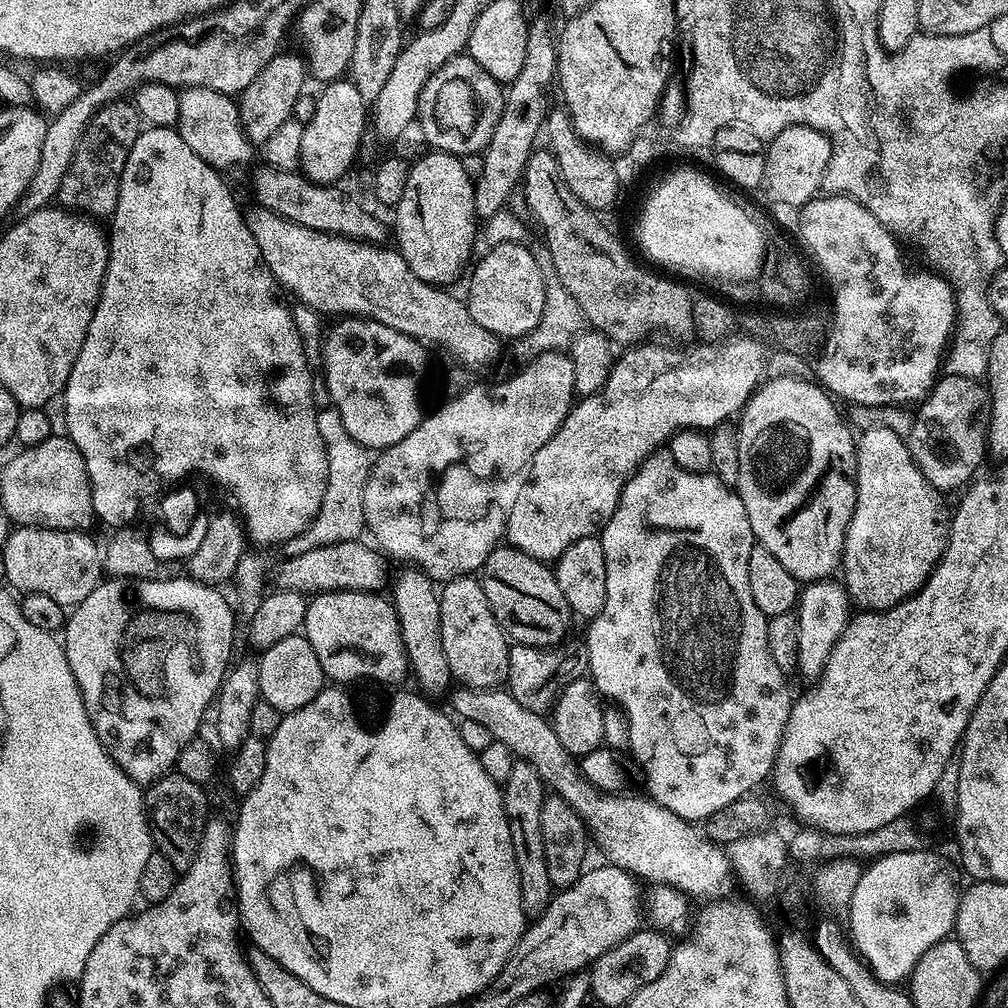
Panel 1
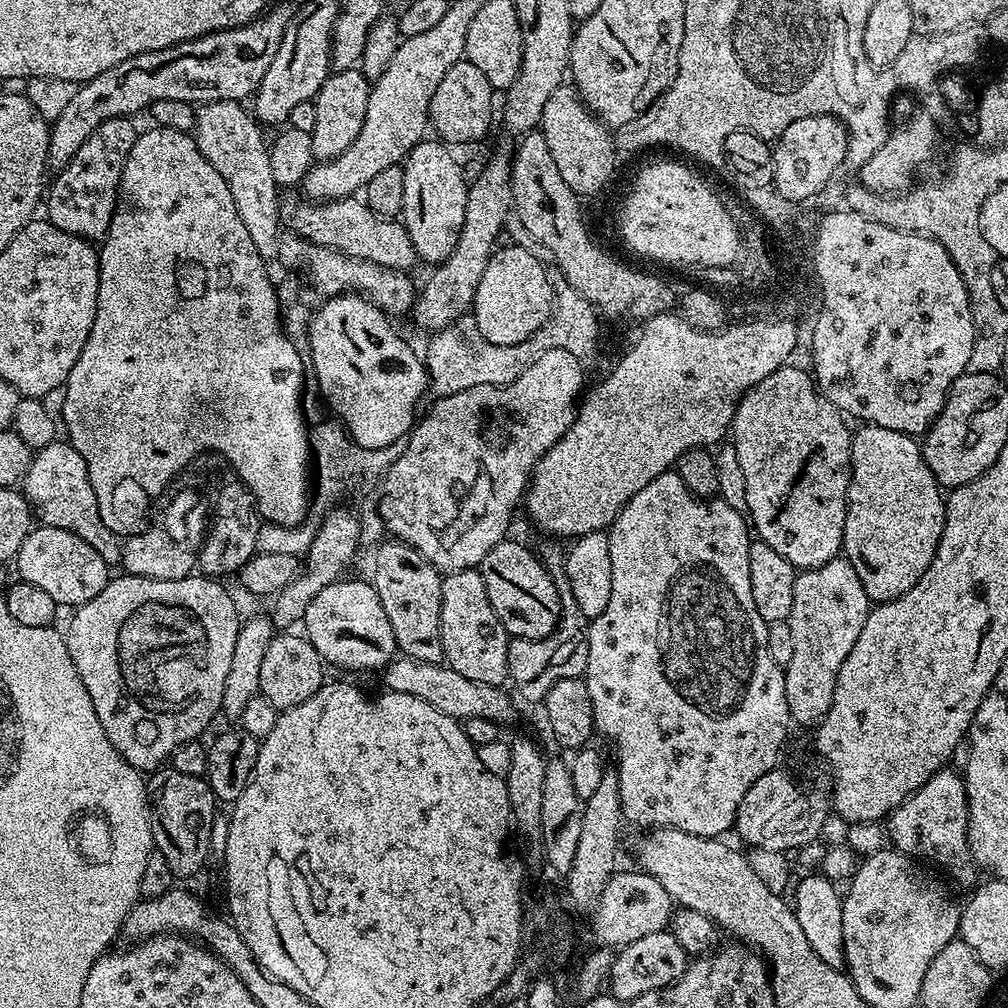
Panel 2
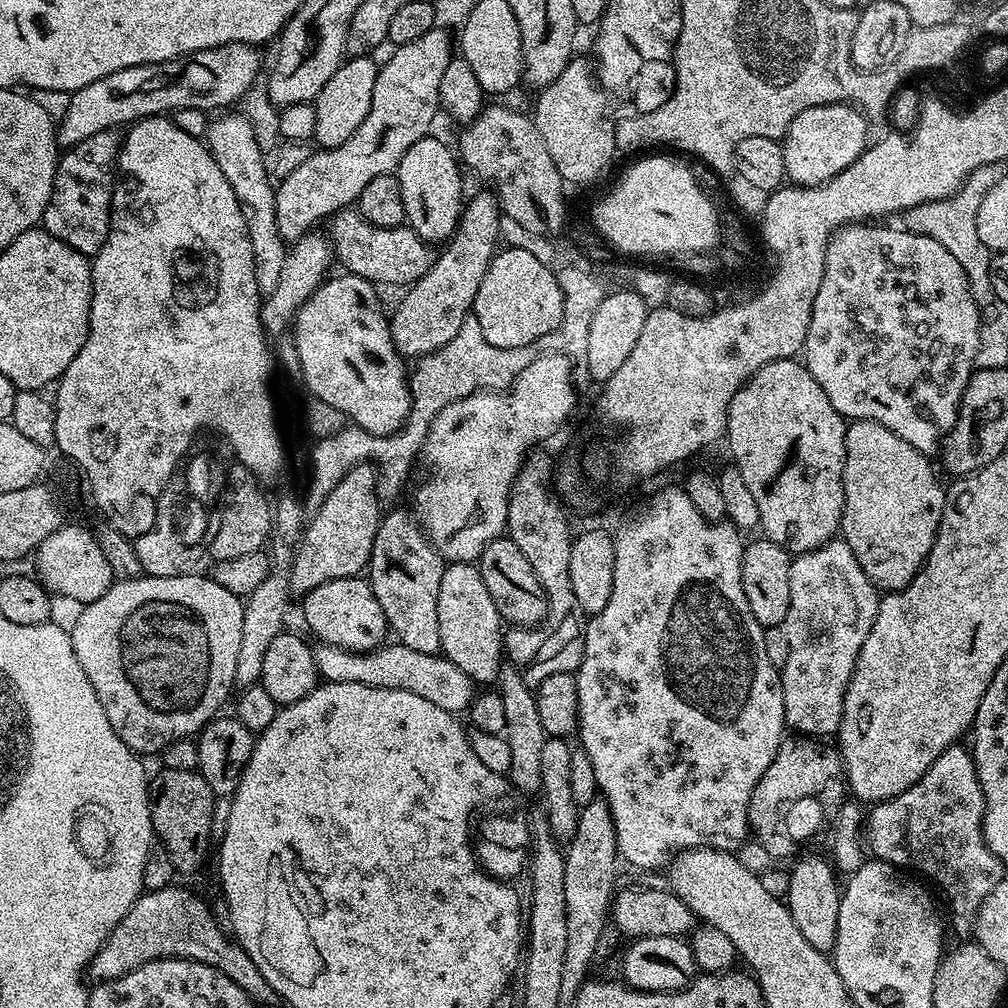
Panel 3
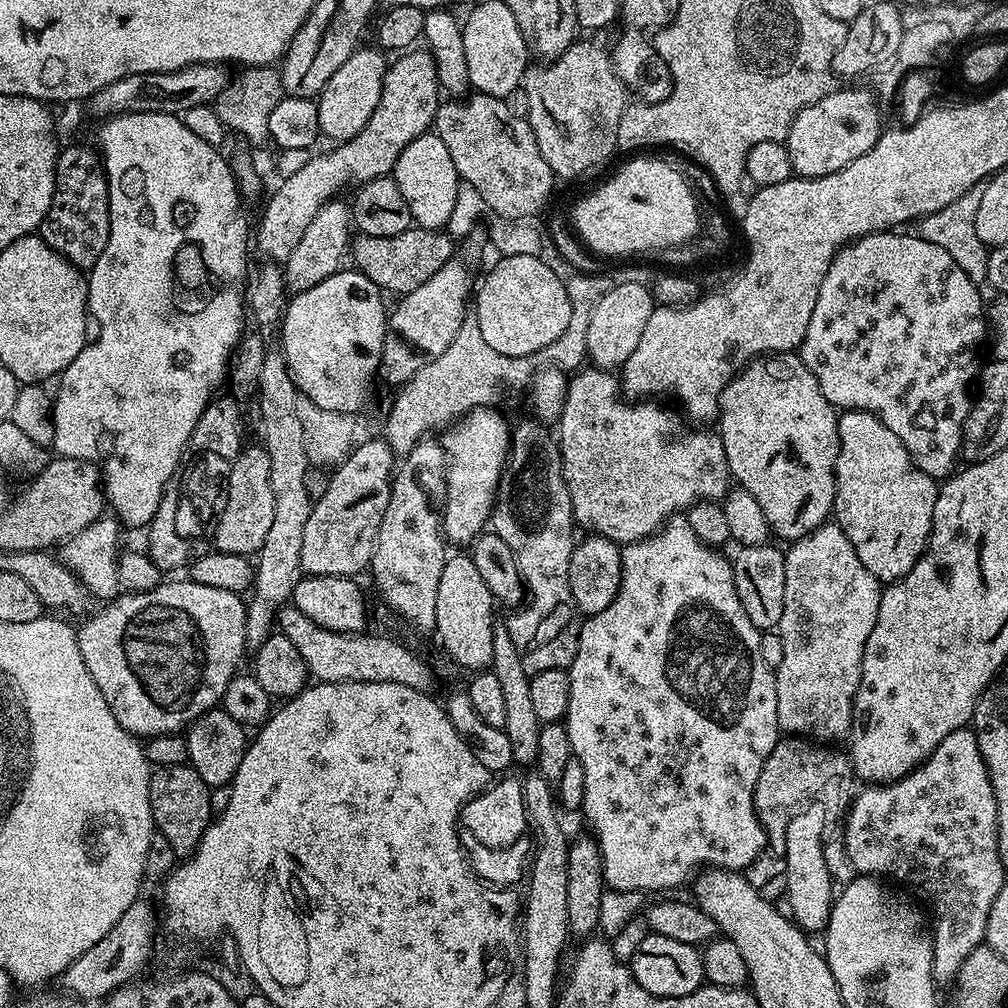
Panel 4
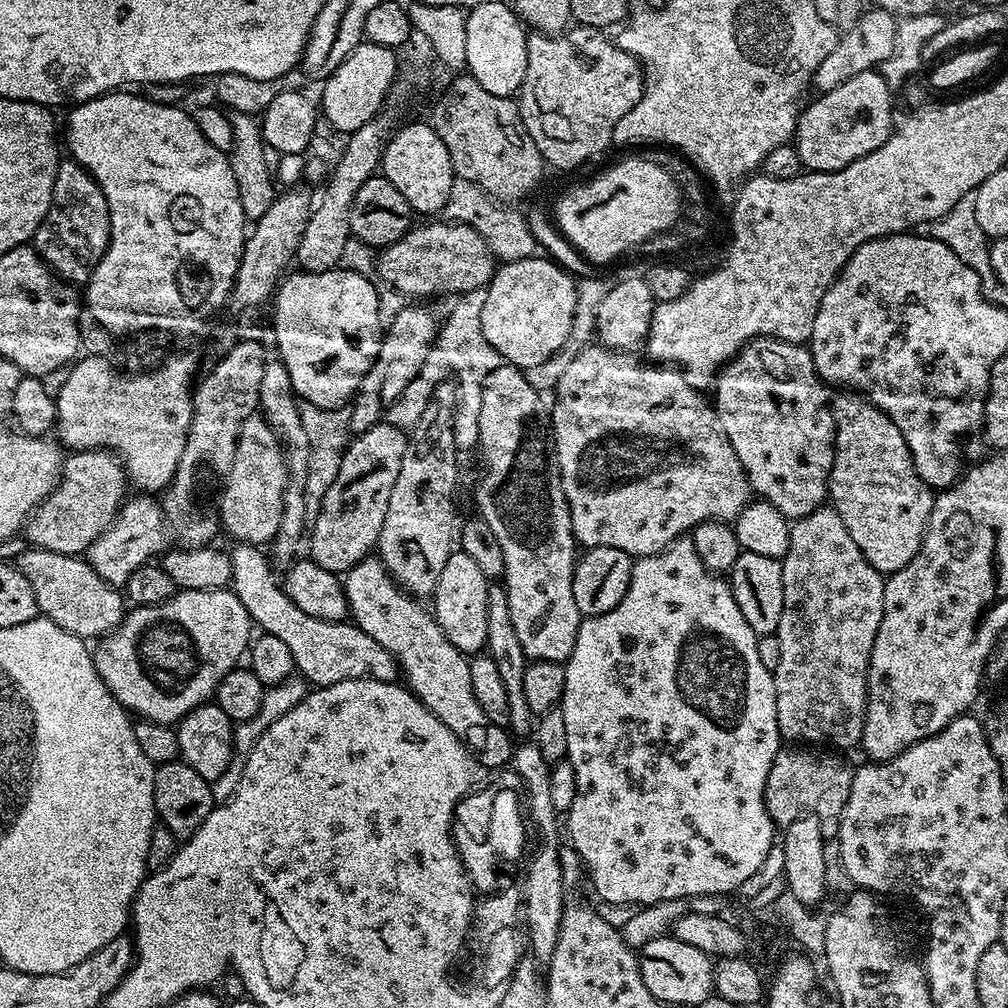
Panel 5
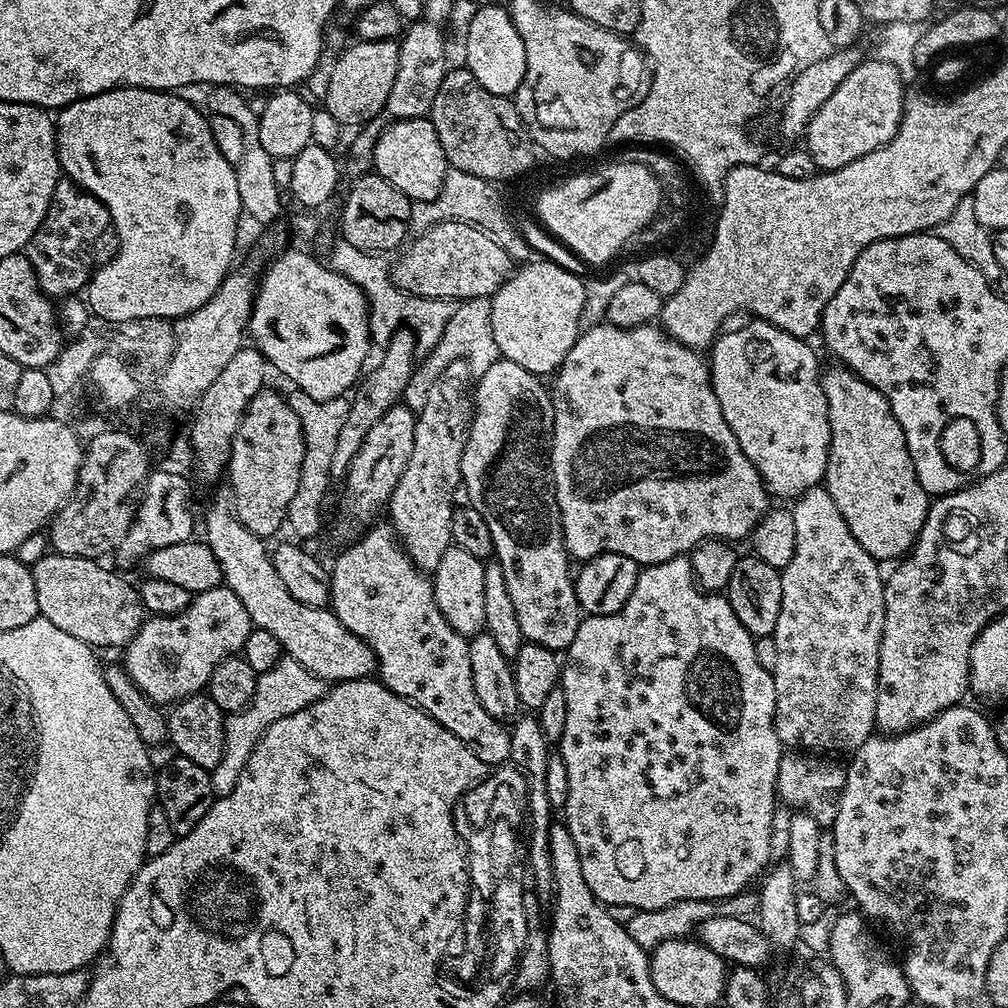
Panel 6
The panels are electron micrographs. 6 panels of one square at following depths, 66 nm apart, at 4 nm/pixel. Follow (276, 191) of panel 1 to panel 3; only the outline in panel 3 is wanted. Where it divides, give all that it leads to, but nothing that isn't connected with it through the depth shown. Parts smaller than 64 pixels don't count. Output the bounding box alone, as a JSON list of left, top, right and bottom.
[326,210,434,286]

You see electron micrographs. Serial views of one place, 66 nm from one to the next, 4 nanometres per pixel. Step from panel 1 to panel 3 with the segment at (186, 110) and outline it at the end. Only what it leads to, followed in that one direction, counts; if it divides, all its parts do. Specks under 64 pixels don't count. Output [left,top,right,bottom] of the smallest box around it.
[205,113,287,296]

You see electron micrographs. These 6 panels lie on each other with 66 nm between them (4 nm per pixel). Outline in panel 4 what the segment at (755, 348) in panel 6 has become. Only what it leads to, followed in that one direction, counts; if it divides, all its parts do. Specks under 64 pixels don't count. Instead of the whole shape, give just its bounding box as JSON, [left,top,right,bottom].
[718,352,840,542]

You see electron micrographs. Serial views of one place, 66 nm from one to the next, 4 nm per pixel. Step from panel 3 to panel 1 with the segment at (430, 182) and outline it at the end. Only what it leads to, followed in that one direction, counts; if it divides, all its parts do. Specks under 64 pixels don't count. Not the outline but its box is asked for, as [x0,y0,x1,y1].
[394,151,478,286]

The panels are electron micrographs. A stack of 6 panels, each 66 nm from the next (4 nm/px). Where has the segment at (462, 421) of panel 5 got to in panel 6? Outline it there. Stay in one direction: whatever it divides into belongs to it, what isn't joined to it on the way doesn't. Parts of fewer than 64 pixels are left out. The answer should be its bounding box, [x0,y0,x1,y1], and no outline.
[402,300,501,410]

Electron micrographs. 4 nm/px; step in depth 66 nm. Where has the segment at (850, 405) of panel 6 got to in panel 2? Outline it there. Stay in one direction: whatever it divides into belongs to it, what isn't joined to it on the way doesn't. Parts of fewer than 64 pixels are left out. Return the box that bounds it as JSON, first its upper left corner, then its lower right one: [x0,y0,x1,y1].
[843,424,945,601]

